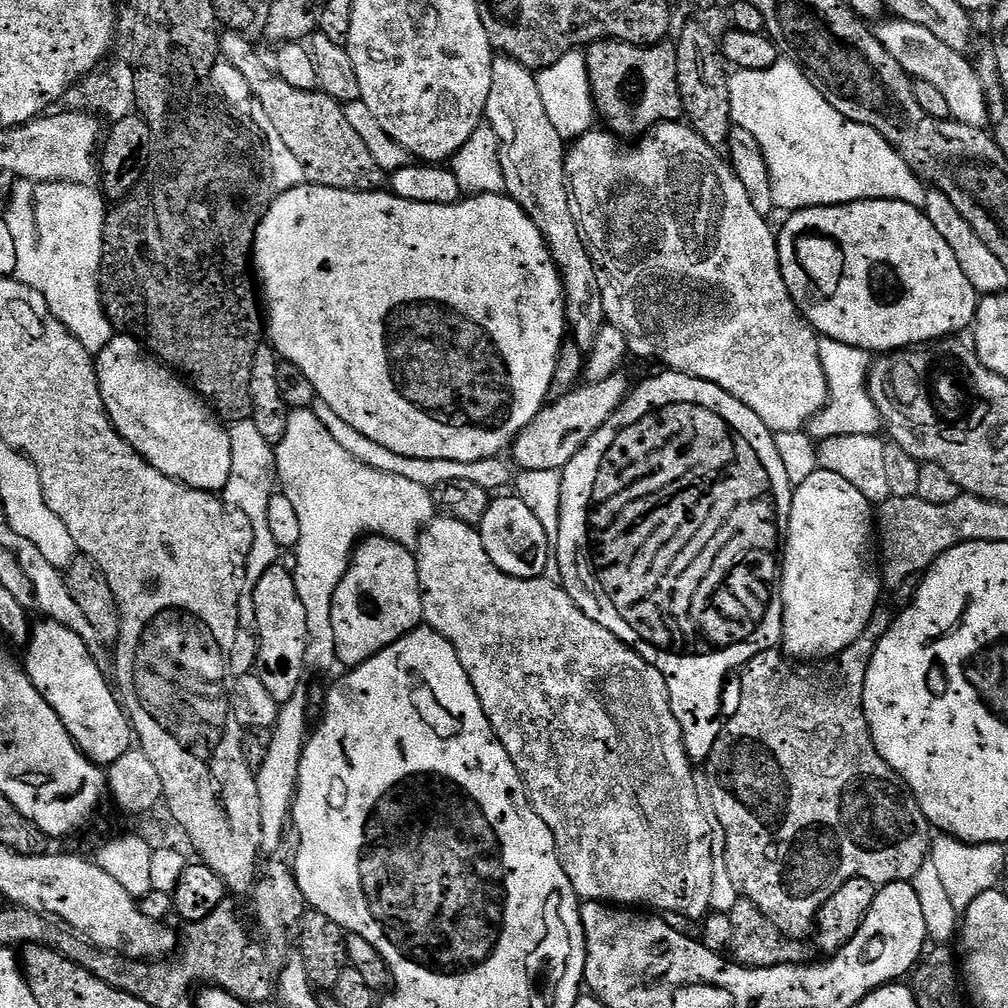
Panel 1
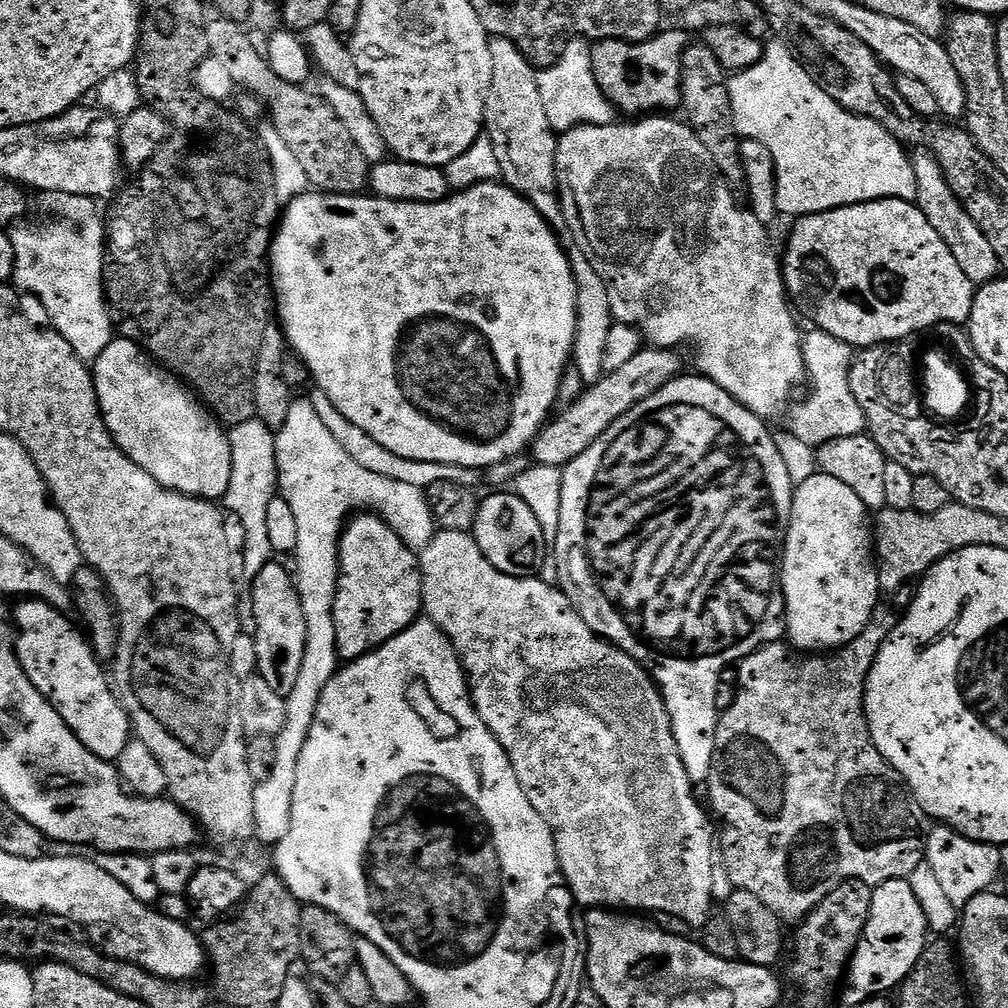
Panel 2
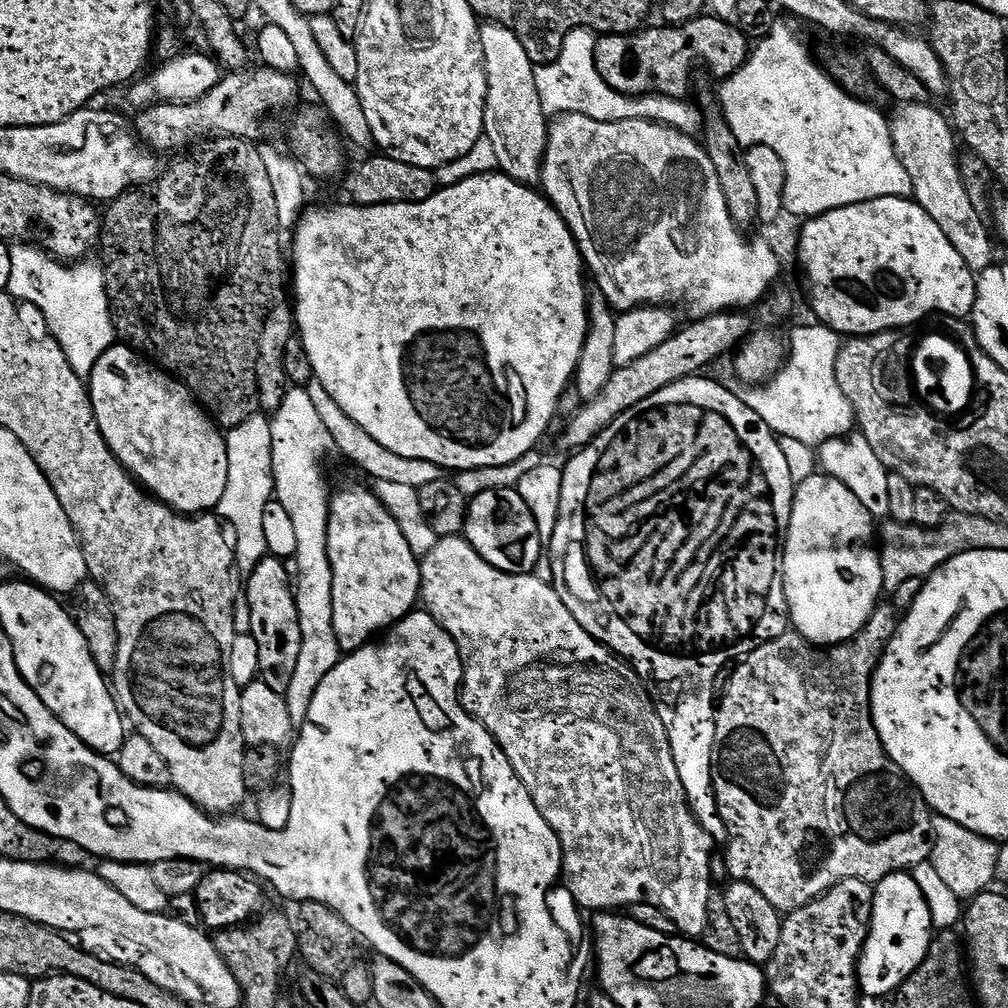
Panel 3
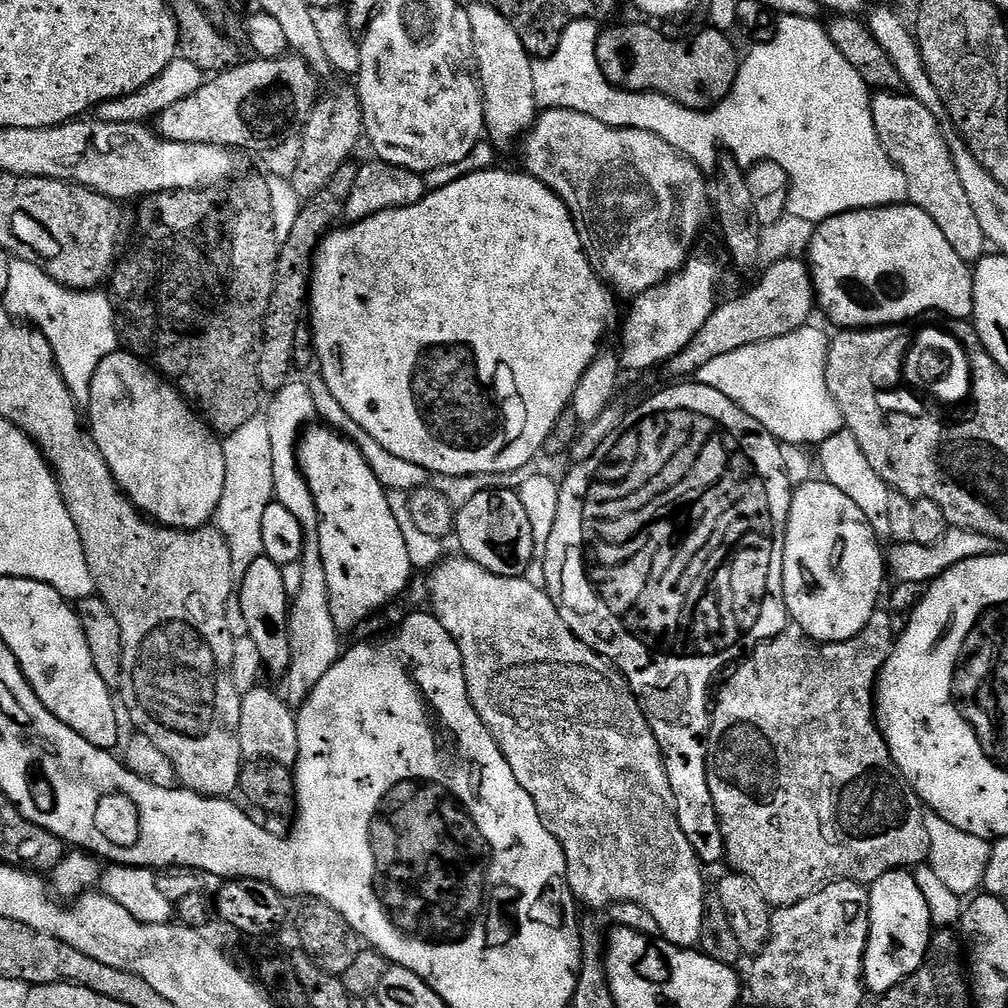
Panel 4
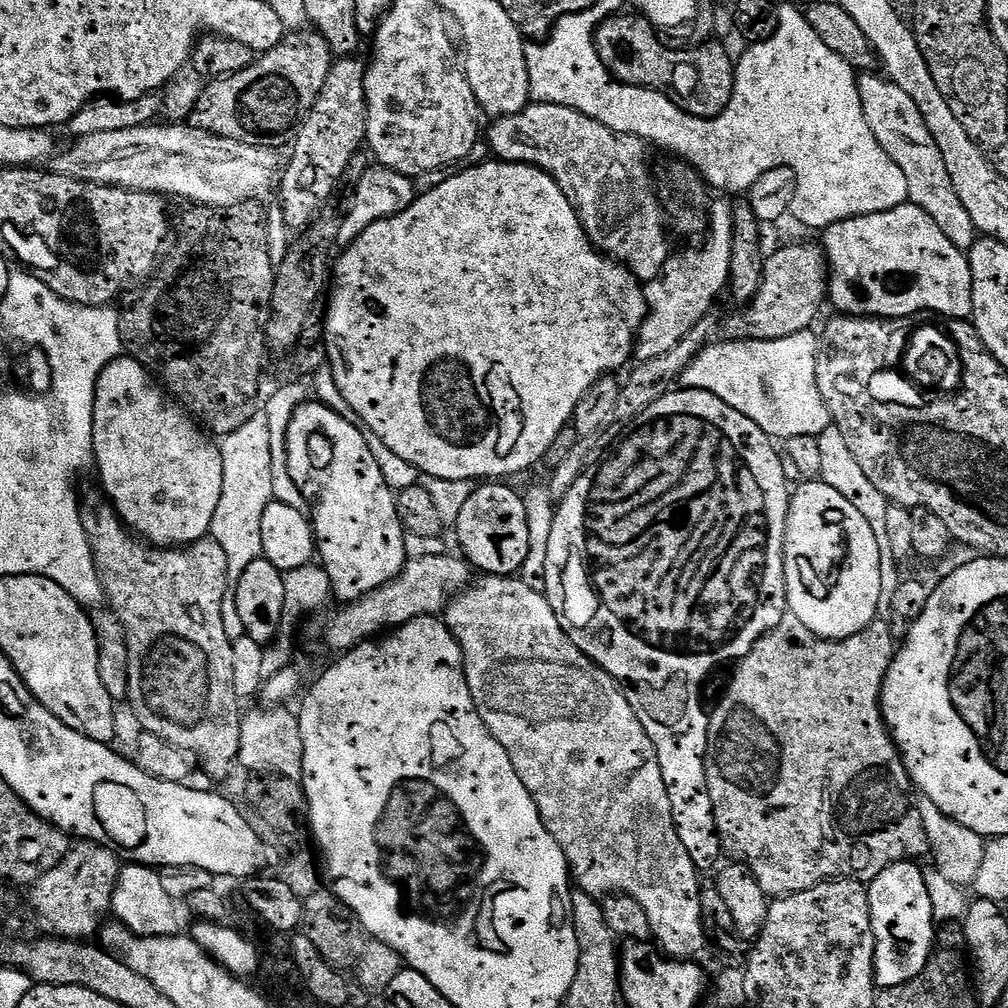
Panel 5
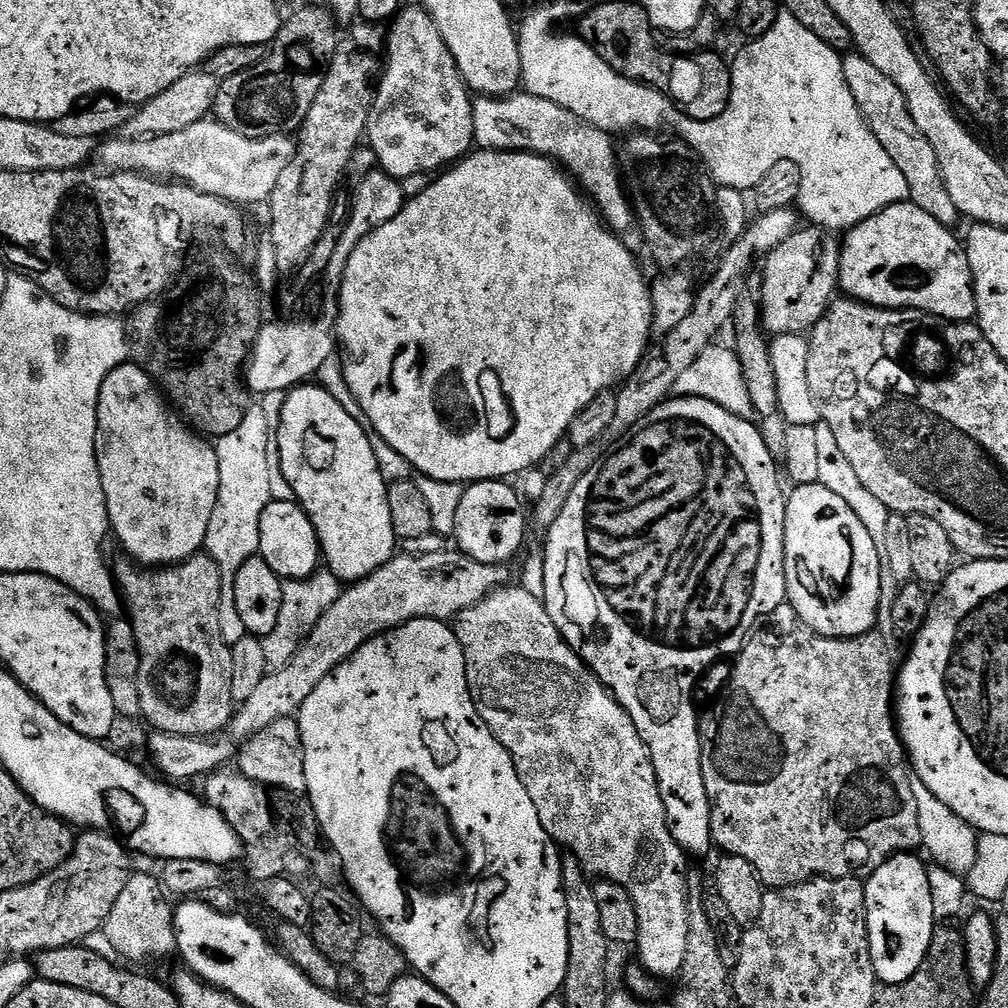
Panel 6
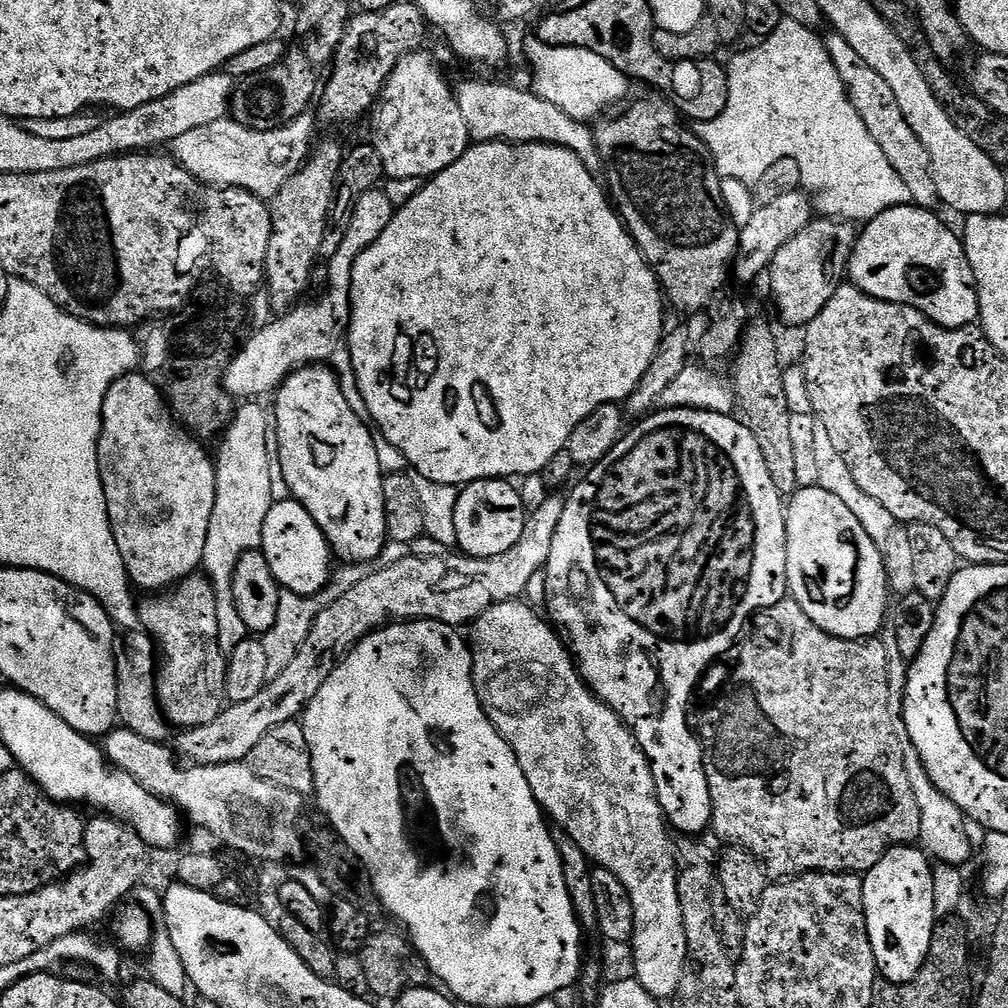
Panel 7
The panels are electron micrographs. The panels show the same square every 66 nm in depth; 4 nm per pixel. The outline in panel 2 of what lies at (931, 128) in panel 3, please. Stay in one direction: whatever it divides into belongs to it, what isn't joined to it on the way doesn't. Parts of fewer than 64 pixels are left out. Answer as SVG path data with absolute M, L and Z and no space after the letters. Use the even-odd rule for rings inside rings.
M927 150L917 151L915 155L911 157L911 162L916 175L916 198L914 201L916 207L922 210L922 214L926 214L926 222L930 222L930 226L934 226L934 230L938 230L938 238L942 238L942 242L946 242L946 246L950 246L950 254L954 254L958 266L962 266L962 274L966 274L966 278L970 278L970 282L974 286L988 284L991 280L997 279L1001 275L1002 269L998 262L998 254L994 254L994 250L990 247L990 238L986 238L986 234L982 234L978 222L974 222L974 218L970 218L970 214L966 214L962 202L958 202L954 190L950 190L950 186L946 182L944 171L936 161L936 157Z

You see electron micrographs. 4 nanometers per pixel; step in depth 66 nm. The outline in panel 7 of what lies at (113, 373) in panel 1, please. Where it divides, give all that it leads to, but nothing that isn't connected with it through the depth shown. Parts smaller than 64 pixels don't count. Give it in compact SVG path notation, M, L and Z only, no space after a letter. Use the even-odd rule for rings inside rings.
M129 374L118 378L110 390L106 390L106 402L102 406L102 430L98 438L98 470L102 474L102 490L106 494L106 506L110 526L114 530L114 542L118 542L118 554L122 554L122 562L126 562L128 579L144 594L160 594L177 585L186 577L193 575L203 565L204 551L206 550L206 533L210 530L210 514L214 514L214 498L216 497L216 465L213 457L208 456L195 435L189 434L178 423L177 417L168 406L164 395L148 381L143 374Z

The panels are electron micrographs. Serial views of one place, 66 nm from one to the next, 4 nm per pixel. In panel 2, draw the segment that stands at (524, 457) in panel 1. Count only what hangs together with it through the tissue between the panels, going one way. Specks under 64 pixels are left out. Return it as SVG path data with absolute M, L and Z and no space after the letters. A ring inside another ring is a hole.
M641 347L630 362L626 362L620 369L605 372L596 384L589 384L577 401L569 408L557 411L541 428L535 440L530 445L530 456L533 461L542 466L554 466L563 470L578 454L590 450L622 414L634 410L638 402L646 402L650 394L662 390L677 376L685 371L681 353L675 348Z

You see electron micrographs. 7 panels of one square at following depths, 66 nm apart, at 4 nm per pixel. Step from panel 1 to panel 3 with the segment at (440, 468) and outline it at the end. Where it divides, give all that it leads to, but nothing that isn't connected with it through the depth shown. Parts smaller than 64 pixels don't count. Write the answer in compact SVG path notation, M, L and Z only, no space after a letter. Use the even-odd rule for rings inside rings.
M312 379L306 385L310 394L310 402L314 402L314 410L318 410L322 422L326 425L326 430L330 430L330 438L337 453L341 452L350 463L356 468L361 468L366 475L372 476L373 481L400 483L401 486L410 486L419 490L422 486L430 485L432 482L438 482L442 478L442 470L434 462L422 462L421 460L411 460L396 456L386 446L374 442L334 398L330 398L330 393L326 391L326 386L322 386L316 379Z

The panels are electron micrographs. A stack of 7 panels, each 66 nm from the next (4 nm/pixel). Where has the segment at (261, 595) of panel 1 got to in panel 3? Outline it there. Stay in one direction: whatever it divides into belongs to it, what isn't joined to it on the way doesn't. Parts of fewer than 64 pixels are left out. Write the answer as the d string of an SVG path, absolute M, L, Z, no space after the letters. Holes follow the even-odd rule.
M271 554L264 557L254 570L247 573L250 635L258 642L259 679L270 686L270 690L283 694L290 690L294 670L298 667L298 653L302 650L302 626L298 622L298 606L294 591L294 580L283 559ZM288 572L289 576L288 577ZM292 579L292 580L291 580Z

